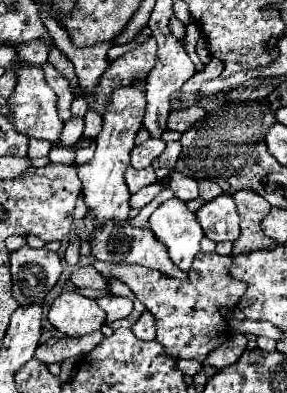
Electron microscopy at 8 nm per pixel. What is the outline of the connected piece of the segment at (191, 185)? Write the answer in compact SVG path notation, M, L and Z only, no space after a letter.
M173 173L169 181L169 189L173 191L173 197L187 203L197 197L197 181L191 177L185 177L183 173Z

